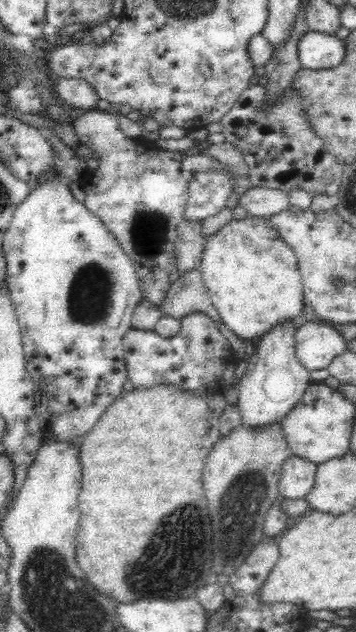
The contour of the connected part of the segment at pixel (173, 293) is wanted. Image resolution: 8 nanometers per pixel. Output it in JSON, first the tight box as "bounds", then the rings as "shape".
{"bounds":[159,267,222,323],"shape":[[[198,267],[187,271],[171,283],[159,309],[162,316],[175,317],[181,321],[190,313],[200,312],[210,316],[216,323],[222,323]]]}

